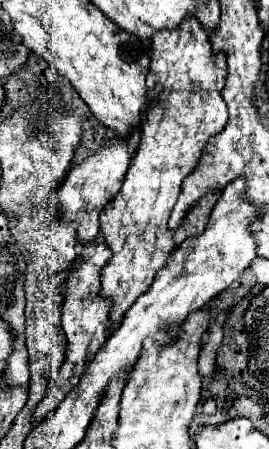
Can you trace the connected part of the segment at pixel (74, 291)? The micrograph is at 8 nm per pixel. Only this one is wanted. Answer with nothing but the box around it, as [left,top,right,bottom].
[32,244,112,424]

